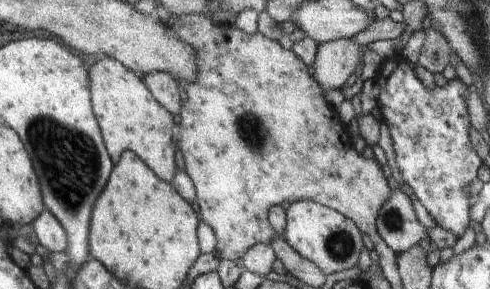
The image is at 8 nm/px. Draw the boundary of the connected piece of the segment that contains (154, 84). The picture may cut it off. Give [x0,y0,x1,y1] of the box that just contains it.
[143,72,180,115]

